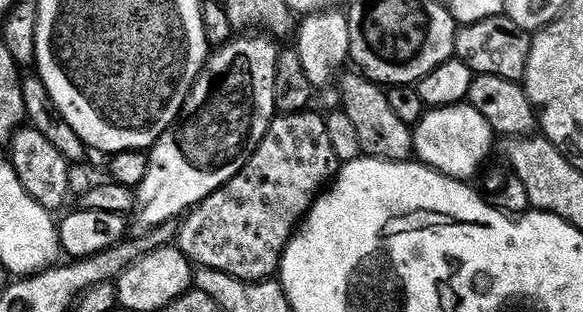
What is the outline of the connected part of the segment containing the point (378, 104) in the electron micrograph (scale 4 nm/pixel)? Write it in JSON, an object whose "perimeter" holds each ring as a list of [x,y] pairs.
{"perimeter":[[[359,71],[351,72],[345,72],[339,78],[338,86],[340,85],[340,97],[344,100],[344,113],[364,148],[361,150],[367,156],[376,157],[380,161],[409,160],[414,153],[414,133],[410,125],[408,129],[407,123],[396,114],[391,99],[384,94],[387,92],[381,86]]]}

